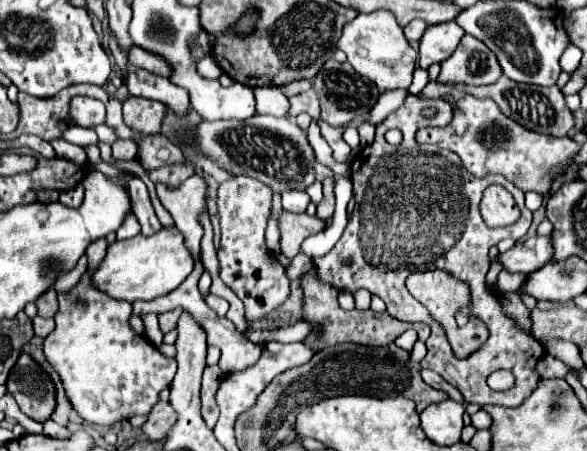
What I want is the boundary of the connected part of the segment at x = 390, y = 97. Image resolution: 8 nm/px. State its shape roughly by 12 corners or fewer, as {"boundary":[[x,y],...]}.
{"boundary":[[392,90],[380,96],[380,102],[370,112],[370,124],[382,122],[408,90]]}

